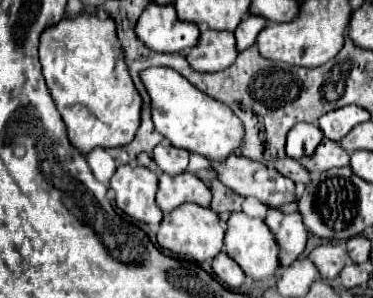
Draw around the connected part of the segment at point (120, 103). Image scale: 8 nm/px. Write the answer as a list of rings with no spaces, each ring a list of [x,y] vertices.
[[[64,17],[58,25],[46,29],[40,37],[40,65],[74,149],[88,155],[96,147],[122,147],[134,139],[140,125],[142,97],[128,75],[110,17]]]

